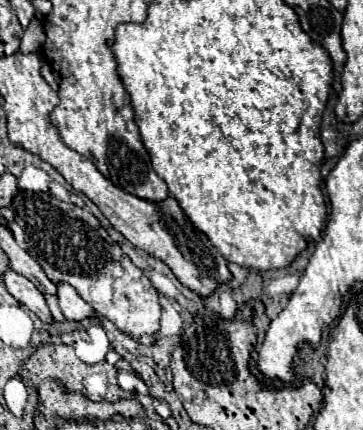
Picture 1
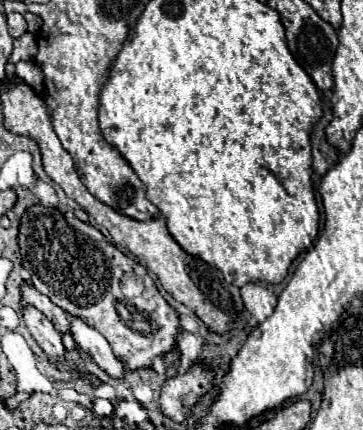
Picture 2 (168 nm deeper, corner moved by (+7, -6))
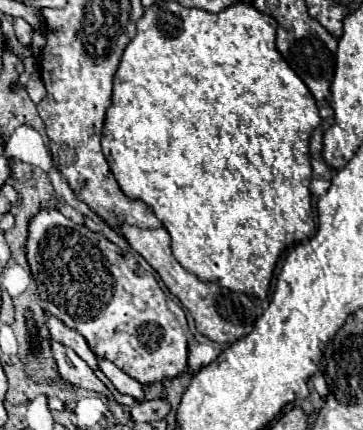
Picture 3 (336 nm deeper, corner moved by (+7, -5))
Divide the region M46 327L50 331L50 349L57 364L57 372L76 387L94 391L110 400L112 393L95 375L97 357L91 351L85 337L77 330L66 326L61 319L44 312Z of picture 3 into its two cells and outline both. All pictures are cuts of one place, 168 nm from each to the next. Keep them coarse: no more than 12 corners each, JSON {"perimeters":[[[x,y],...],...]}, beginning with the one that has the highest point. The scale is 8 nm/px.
{"perimeters":[[[44,312],[50,337],[70,347],[91,369],[97,357],[85,337],[61,319]],[[50,340],[57,372],[76,387],[110,400],[112,393],[79,355]]]}

